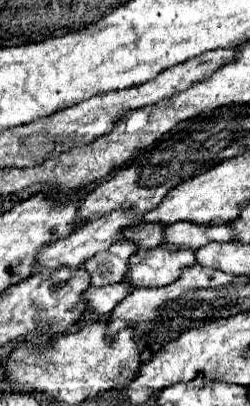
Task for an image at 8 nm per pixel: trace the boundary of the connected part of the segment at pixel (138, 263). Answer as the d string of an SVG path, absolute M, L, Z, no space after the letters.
M159 245L155 249L139 251L129 261L129 273L125 279L135 287L157 287L177 281L185 267L197 265L195 251L189 247L169 249Z

